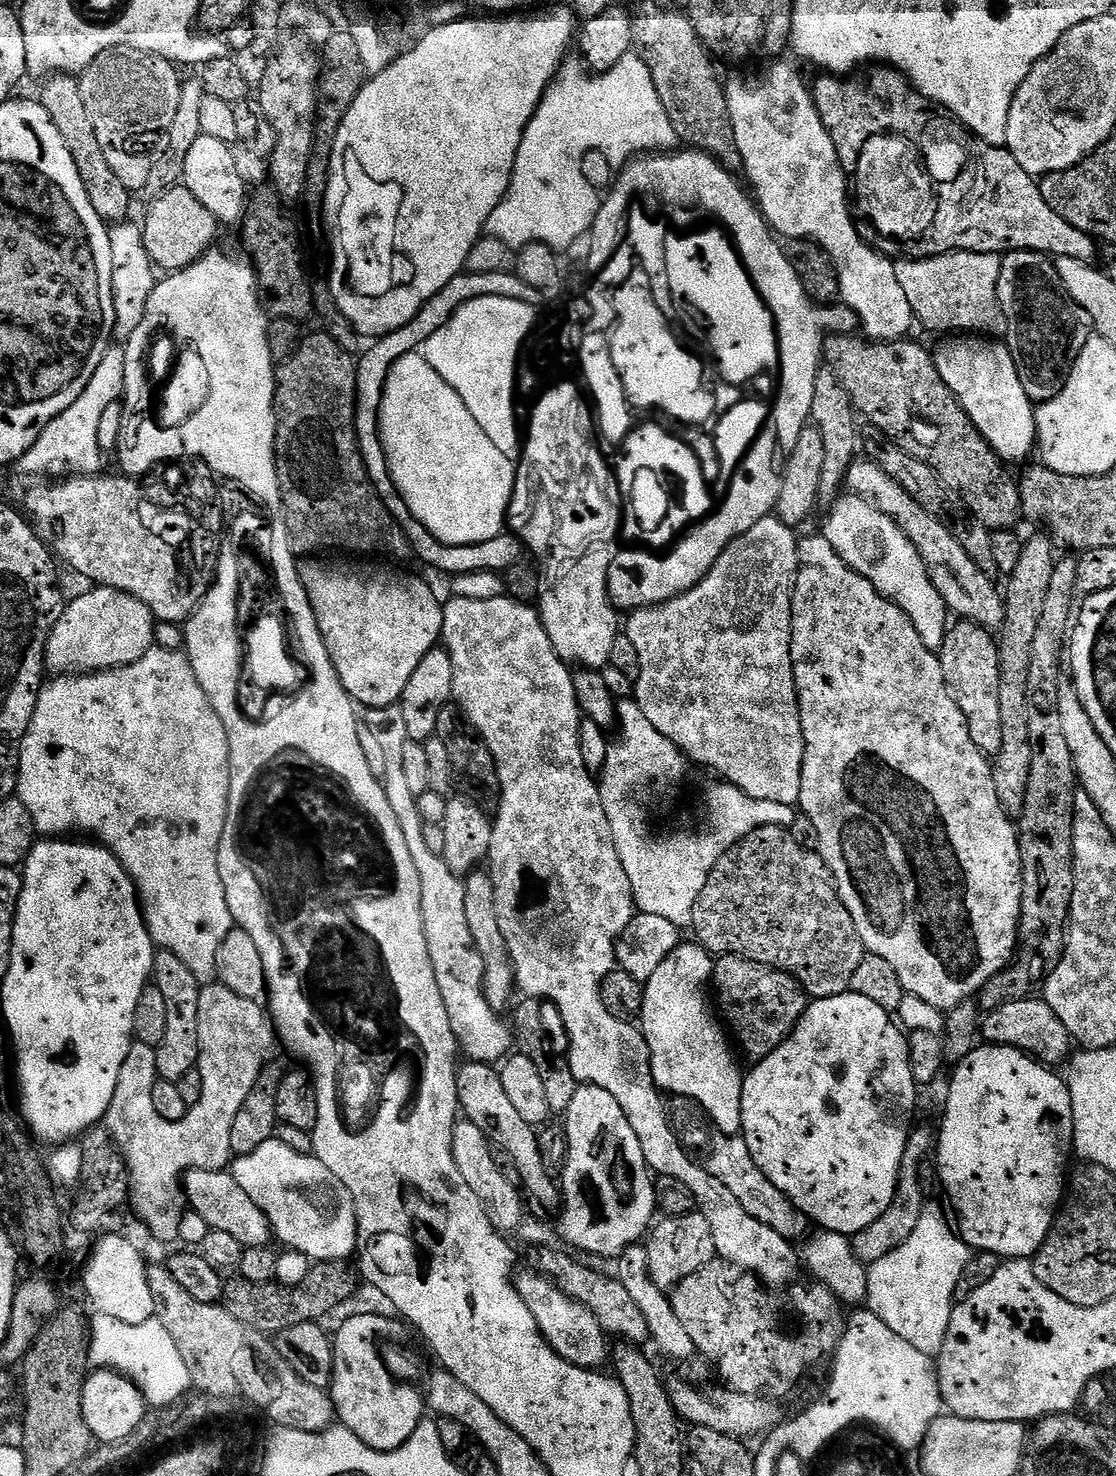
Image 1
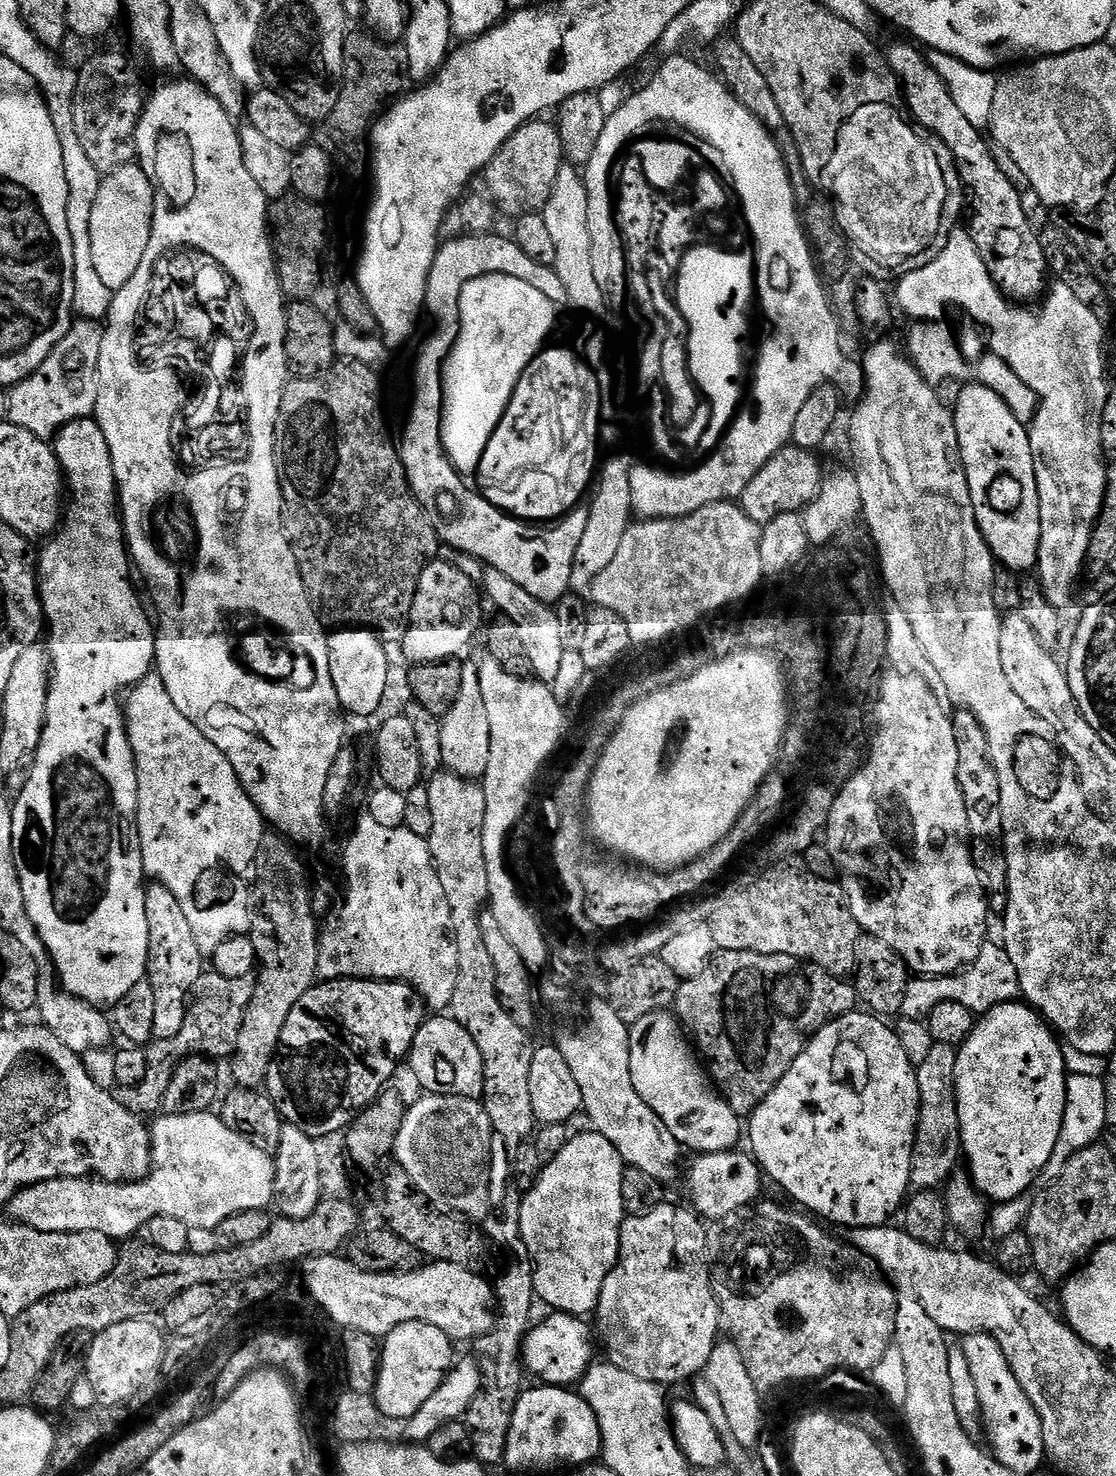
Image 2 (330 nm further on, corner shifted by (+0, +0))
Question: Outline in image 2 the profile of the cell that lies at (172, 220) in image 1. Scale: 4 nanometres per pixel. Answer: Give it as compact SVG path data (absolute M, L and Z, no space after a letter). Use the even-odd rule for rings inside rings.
M139 163L122 166L100 181L98 198L94 198L94 210L90 213L90 251L94 254L98 275L112 293L125 286L141 265L150 242L155 205L156 188Z

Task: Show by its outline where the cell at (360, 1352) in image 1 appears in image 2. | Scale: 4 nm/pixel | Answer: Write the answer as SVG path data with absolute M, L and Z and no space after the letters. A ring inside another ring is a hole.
M406 1322L383 1337L380 1349L380 1373L376 1379L376 1404L381 1417L406 1422L442 1386L448 1372L454 1367L454 1341L438 1326L426 1322Z

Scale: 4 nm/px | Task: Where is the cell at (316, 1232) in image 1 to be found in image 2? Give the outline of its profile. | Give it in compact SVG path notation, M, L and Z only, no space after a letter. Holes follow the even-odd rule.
M211 1111L181 1116L164 1114L156 1122L150 1128L152 1166L144 1179L113 1182L75 1176L38 1182L14 1196L6 1209L7 1215L15 1223L25 1224L39 1232L97 1232L106 1234L114 1242L123 1242L135 1237L139 1233L136 1231L147 1226L150 1218L169 1216L186 1222L189 1228L219 1229L220 1224L235 1212L267 1209L273 1203L276 1195L275 1159L269 1153L258 1150L258 1146L251 1144L242 1134L230 1130L230 1126L226 1126L219 1115Z

